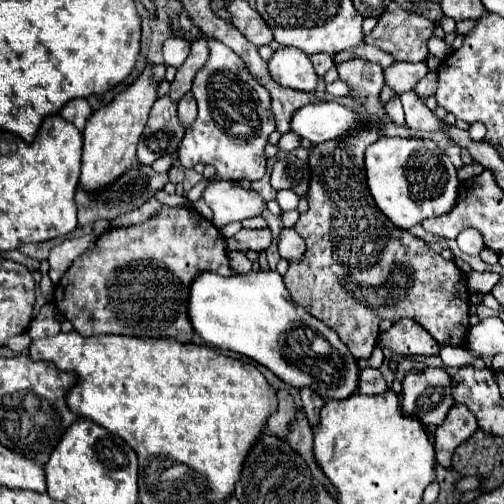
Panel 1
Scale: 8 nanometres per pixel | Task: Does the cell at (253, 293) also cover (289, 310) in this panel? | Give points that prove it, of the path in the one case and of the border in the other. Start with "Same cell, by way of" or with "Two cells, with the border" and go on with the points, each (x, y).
Same cell, by way of (284, 307)

